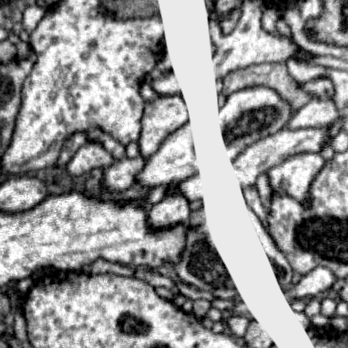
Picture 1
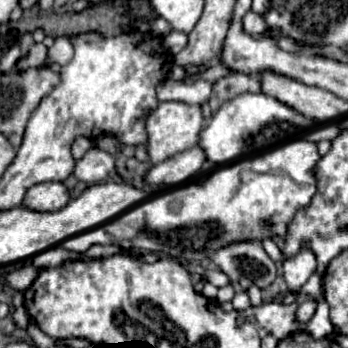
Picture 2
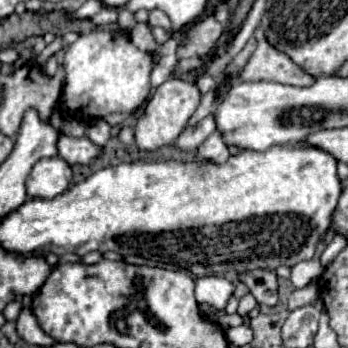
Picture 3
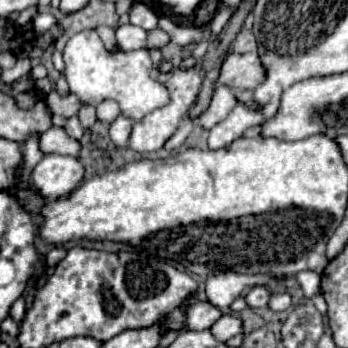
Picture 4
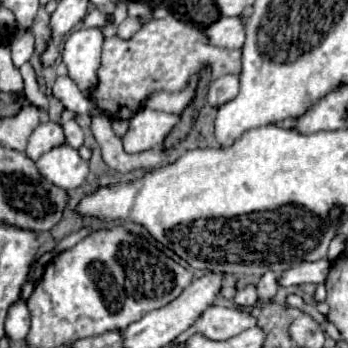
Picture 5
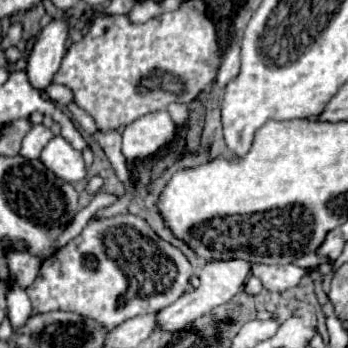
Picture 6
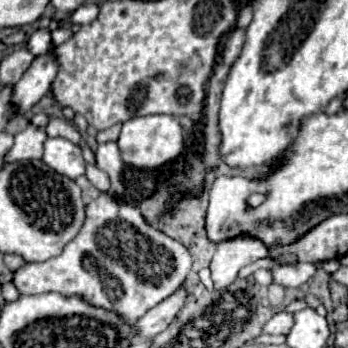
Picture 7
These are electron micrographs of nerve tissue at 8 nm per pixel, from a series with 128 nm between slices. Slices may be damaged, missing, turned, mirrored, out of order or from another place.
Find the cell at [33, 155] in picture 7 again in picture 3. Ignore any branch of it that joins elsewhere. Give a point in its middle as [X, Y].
[75, 151]

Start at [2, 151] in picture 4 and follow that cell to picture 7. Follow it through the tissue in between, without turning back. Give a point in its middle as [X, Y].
[27, 210]

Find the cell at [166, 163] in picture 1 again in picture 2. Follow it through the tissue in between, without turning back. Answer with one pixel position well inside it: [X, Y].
[249, 135]

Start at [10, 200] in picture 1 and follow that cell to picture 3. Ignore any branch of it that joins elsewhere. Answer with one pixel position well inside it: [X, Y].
[52, 177]

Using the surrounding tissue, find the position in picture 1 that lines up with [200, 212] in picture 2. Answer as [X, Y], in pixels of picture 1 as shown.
[184, 231]

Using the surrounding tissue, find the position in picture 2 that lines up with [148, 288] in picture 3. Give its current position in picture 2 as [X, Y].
[144, 278]

